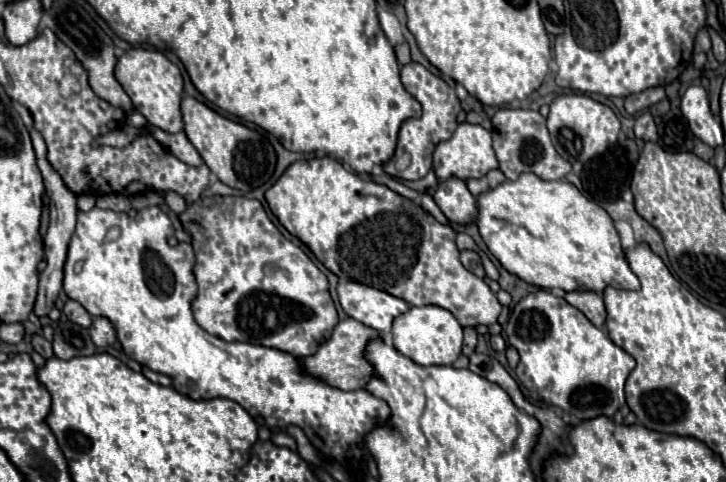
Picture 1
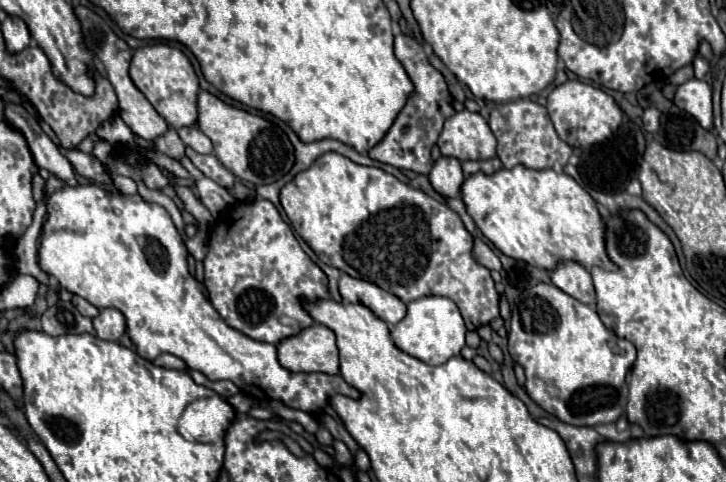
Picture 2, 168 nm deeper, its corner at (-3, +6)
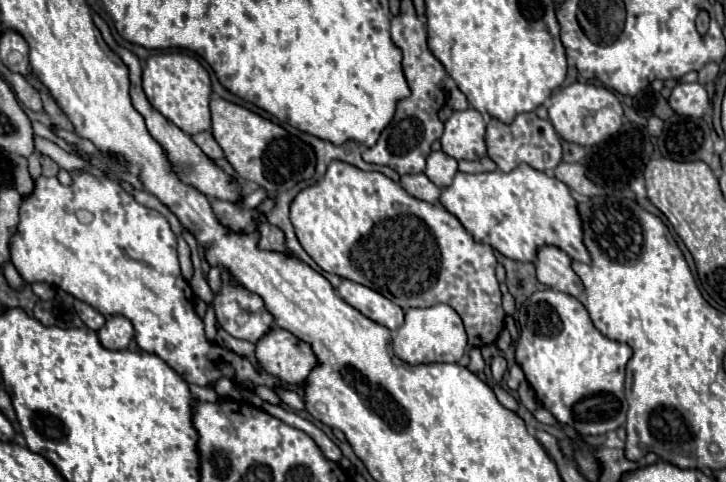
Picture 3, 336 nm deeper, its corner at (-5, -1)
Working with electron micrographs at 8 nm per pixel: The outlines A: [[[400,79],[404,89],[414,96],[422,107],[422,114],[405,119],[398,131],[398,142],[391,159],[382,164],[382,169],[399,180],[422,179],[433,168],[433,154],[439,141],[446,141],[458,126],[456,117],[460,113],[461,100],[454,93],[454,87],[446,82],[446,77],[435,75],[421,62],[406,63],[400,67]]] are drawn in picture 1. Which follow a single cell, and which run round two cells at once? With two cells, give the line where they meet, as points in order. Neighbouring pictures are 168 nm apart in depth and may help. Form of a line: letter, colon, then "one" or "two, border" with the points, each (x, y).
A: one

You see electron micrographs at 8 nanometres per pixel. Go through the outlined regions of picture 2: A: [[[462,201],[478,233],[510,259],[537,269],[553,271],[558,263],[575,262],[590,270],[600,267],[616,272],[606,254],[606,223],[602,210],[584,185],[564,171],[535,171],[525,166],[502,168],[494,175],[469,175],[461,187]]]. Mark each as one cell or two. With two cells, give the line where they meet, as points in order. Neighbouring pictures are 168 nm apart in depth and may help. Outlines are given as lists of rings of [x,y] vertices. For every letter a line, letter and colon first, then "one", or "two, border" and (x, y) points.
A: one

